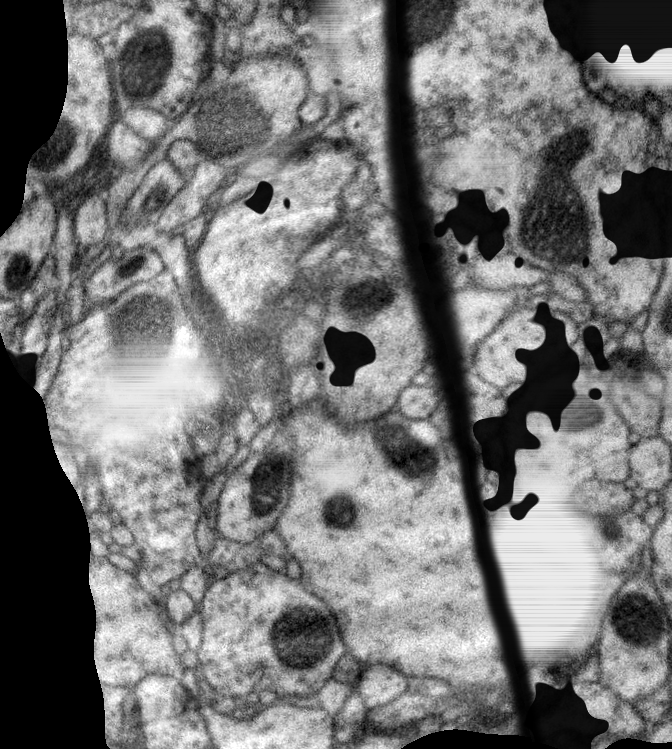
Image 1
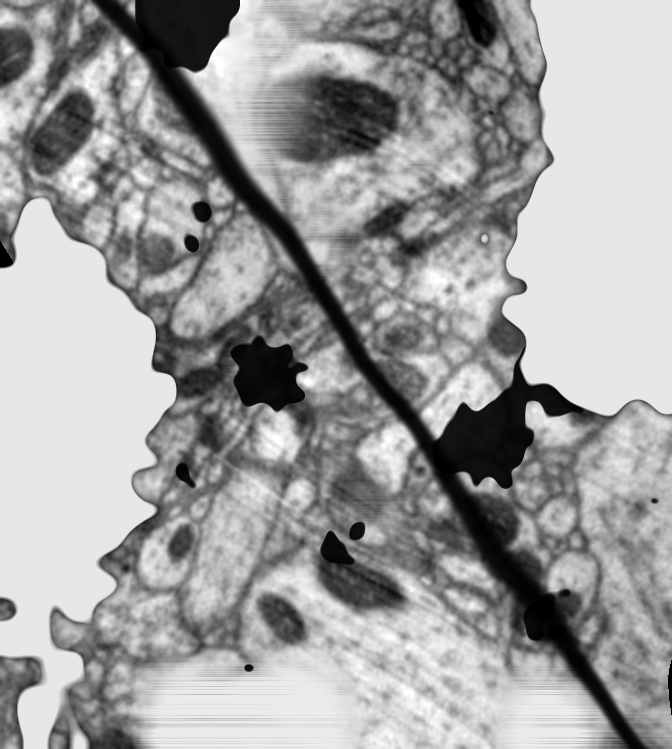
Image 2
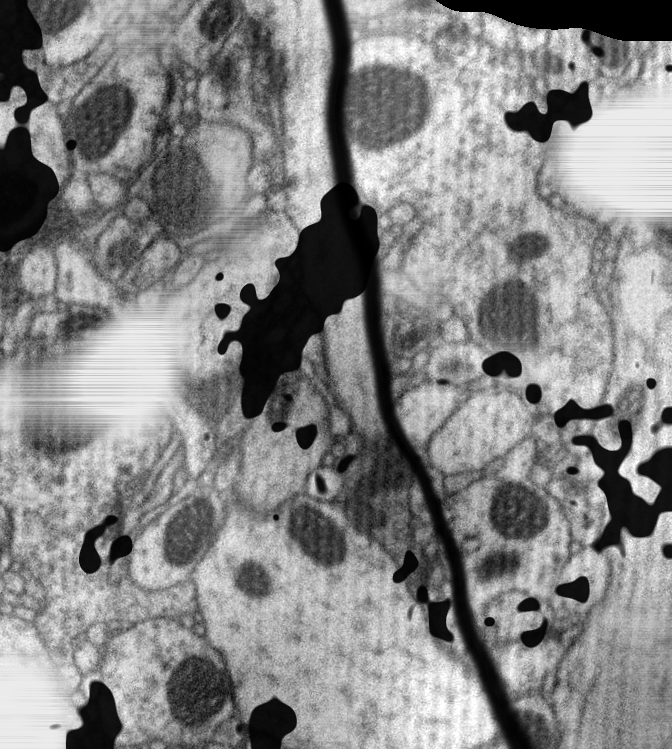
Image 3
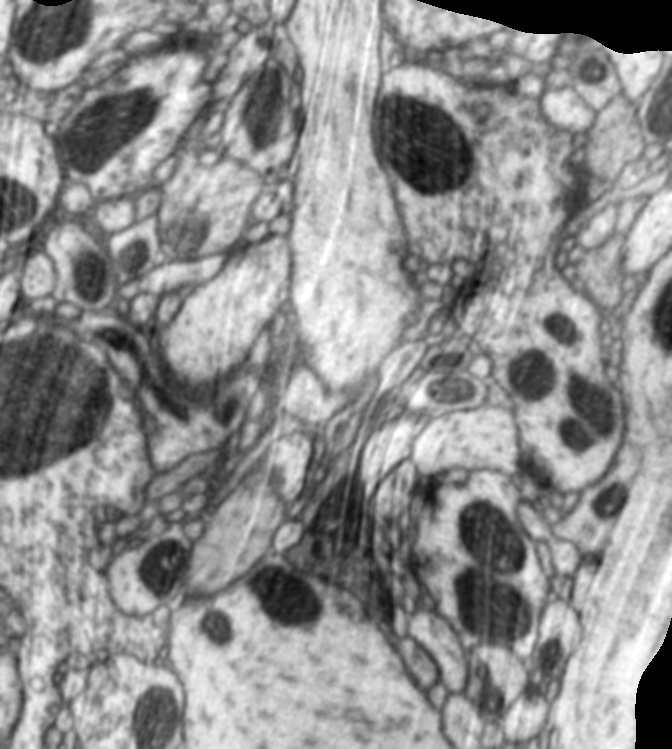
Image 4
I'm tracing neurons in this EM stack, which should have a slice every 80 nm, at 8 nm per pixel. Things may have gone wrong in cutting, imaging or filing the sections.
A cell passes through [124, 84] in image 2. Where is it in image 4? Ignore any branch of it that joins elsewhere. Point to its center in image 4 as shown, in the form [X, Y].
[255, 49]

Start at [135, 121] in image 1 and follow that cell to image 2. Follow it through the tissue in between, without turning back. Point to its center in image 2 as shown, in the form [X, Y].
[95, 224]

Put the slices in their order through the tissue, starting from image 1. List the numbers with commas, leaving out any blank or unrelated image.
1, 3, 4, 2

